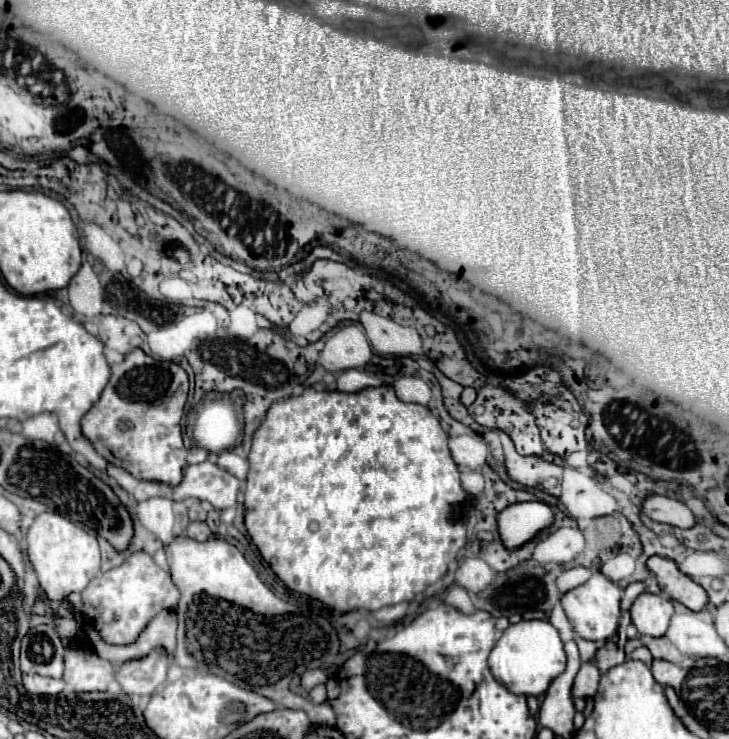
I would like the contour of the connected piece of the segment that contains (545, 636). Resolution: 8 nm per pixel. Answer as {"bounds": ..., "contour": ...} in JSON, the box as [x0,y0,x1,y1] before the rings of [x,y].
{"bounds":[489,620,565,696],"contour":[[[521,620],[511,624],[489,654],[489,668],[497,682],[501,682],[513,694],[541,696],[551,682],[565,670],[563,642],[547,620]]]}

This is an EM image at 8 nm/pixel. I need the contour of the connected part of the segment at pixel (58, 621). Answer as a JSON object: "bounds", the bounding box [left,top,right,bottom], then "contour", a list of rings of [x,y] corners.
{"bounds":[53,618,79,636],"contour":[[[53,618],[53,624],[57,626],[59,636],[75,636],[79,632],[79,624],[73,618]]]}

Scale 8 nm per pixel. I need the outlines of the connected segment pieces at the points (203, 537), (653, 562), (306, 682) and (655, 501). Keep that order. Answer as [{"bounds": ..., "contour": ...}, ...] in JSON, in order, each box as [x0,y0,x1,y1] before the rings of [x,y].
[{"bounds":[187,522,213,542],"contour":[[[191,522],[187,528],[187,536],[193,540],[199,540],[199,542],[207,542],[209,538],[213,538],[213,534],[205,522]]]},{"bounds":[647,556,709,612],"contour":[[[651,556],[647,560],[647,568],[655,574],[661,590],[667,592],[671,600],[677,600],[695,612],[707,608],[709,604],[707,592],[697,582],[693,582],[689,576],[685,576],[673,560]]]},{"bounds":[301,670,327,690],"contour":[[[307,670],[301,676],[301,686],[305,690],[311,690],[315,684],[321,684],[321,682],[327,682],[327,674],[323,670]]]},{"bounds":[643,496,697,528],"contour":[[[651,496],[643,502],[643,512],[655,520],[655,522],[663,522],[675,528],[693,528],[697,524],[695,514],[679,500],[673,498],[665,498],[665,496]]]}]

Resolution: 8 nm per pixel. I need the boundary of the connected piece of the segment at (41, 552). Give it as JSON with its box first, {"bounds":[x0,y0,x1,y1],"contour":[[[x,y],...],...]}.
{"bounds":[27,512,101,602],"contour":[[[43,512],[35,518],[27,534],[27,554],[37,572],[39,584],[49,602],[59,602],[73,592],[81,592],[99,574],[101,556],[97,538],[57,512]]]}

